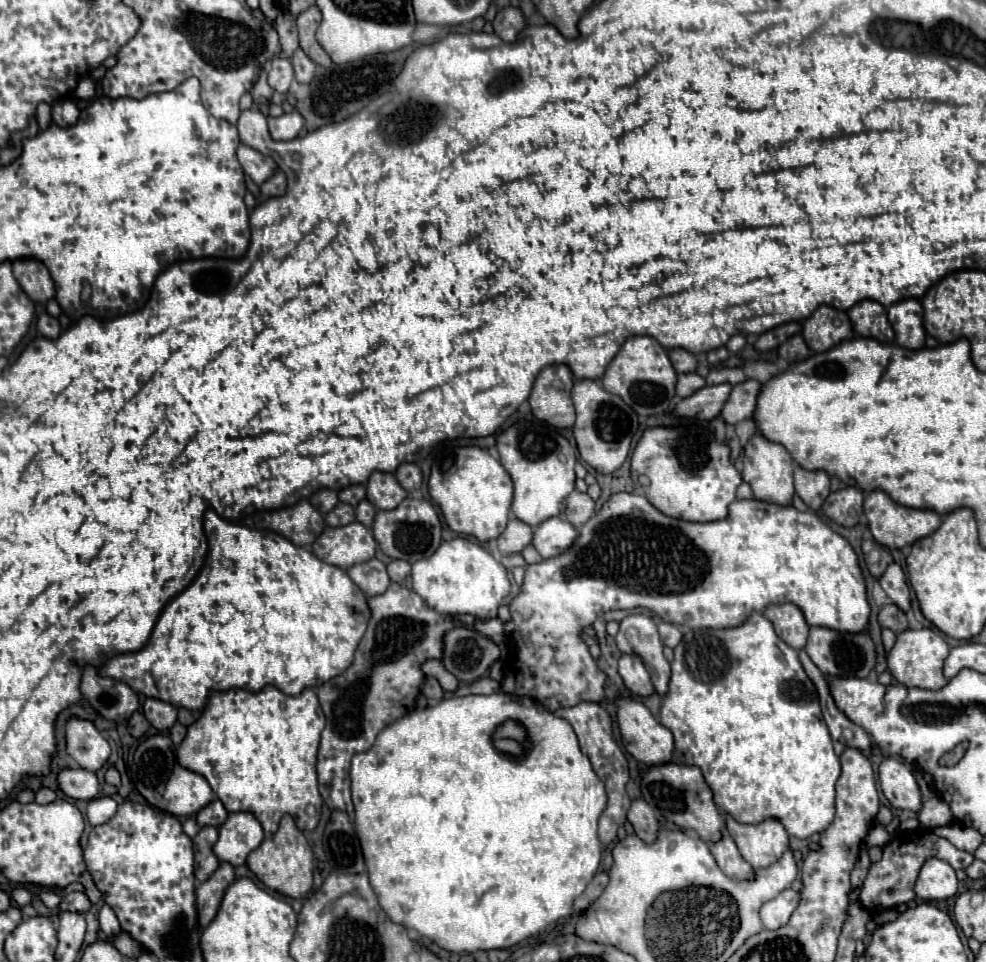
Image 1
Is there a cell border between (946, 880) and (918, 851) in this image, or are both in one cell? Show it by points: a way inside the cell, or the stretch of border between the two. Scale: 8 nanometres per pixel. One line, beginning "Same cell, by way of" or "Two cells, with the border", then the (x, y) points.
Two cells, with the border (917, 899), (914, 890), (915, 883), (920, 873), (920, 868), (922, 868), (928, 858), (940, 858), (940, 860), (948, 862), (956, 871)

